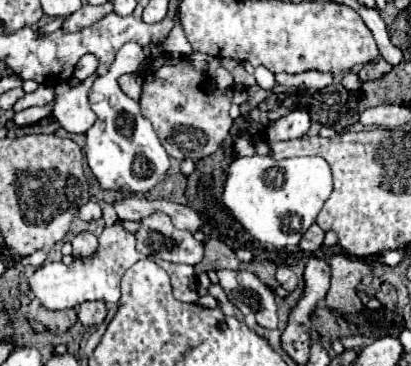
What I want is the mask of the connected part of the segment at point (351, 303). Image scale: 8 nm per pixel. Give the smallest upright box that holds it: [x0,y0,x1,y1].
[326,255,370,315]

